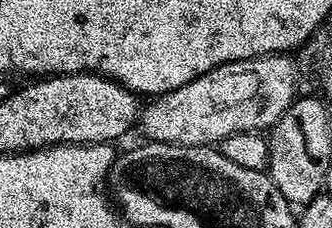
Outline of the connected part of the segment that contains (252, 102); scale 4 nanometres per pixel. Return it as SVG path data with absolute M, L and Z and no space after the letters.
M291 55L230 61L205 71L205 75L185 83L185 87L177 87L177 91L148 100L142 106L137 125L140 130L143 128L147 141L185 147L214 146L229 135L237 135L237 131L267 131L295 100L295 79L296 58Z

